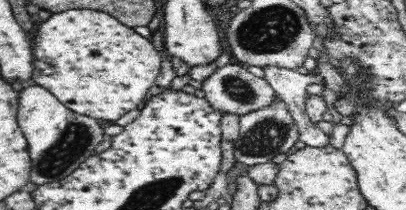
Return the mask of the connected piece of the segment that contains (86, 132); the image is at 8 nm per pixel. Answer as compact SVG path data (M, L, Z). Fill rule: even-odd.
M28 86L20 92L20 110L18 124L28 140L30 156L32 156L32 176L34 184L48 184L66 178L88 157L97 154L96 146L104 138L104 129L99 120L88 116L80 116L68 110L58 102L54 94L50 94L42 86Z

